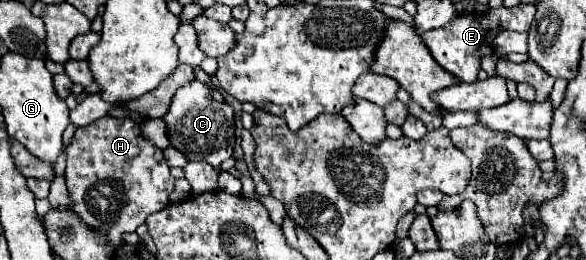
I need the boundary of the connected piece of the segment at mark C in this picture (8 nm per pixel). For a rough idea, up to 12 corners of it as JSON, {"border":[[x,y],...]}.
{"border":[[199,81],[165,113],[171,145],[215,169],[235,145],[233,107]]}

